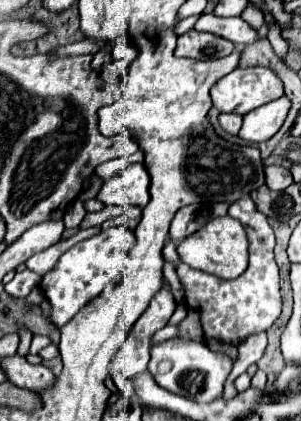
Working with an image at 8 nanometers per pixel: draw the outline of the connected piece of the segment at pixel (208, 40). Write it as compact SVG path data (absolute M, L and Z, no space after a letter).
M188 31L178 37L178 47L174 51L176 57L190 57L190 59L220 59L230 55L234 49L234 43L212 35L212 33L198 33L198 31Z

